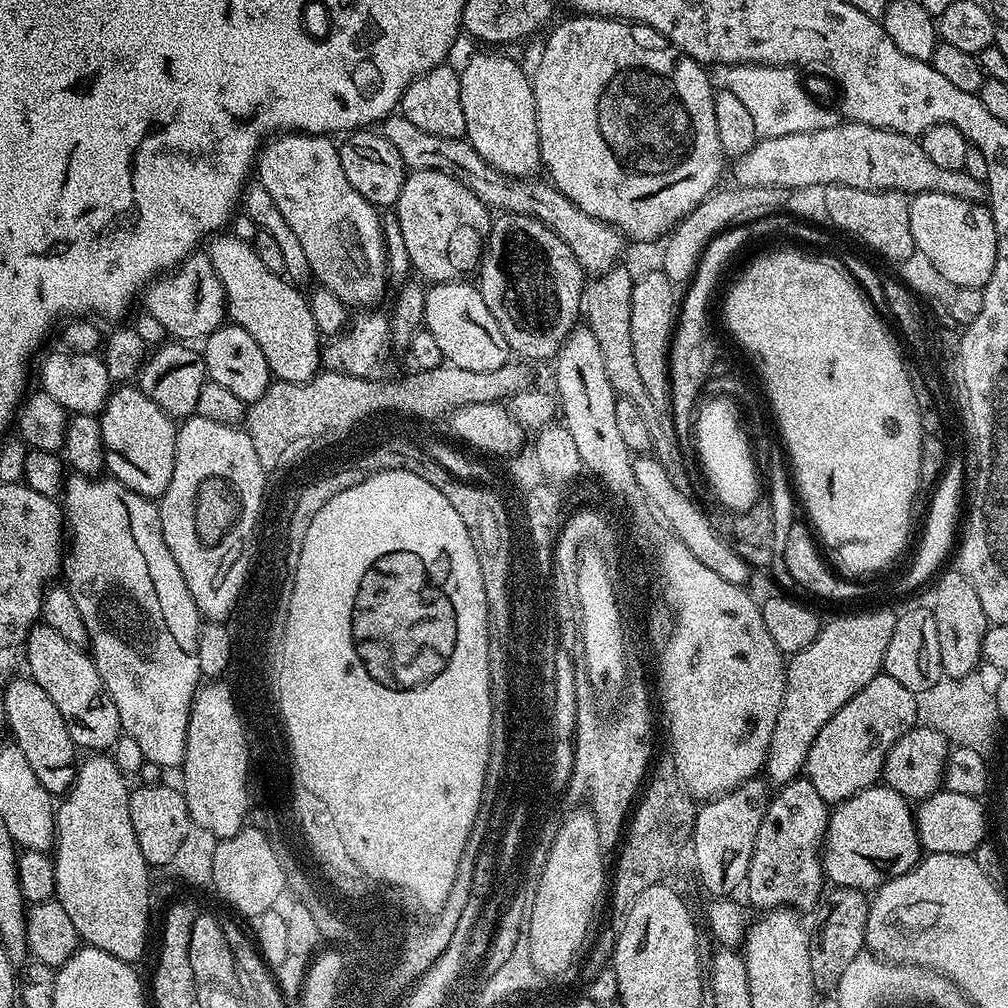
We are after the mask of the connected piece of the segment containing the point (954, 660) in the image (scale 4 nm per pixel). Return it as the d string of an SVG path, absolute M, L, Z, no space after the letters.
M958 570L948 572L936 584L932 592L930 611L938 631L938 644L941 651L944 676L952 679L964 677L977 667L982 660L981 643L990 621L982 610L982 602L974 586Z

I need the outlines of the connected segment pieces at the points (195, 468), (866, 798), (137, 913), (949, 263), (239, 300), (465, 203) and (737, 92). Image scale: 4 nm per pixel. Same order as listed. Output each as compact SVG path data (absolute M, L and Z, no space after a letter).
M195 414L177 427L174 474L170 478L170 486L166 486L163 496L158 500L160 521L166 546L170 546L170 554L174 554L178 570L182 570L186 590L190 590L190 598L194 598L196 608L205 621L222 621L223 612L235 600L247 559L252 556L256 535L252 531L252 516L256 516L256 504L262 504L264 494L263 468L258 462L254 442L250 442L250 434L243 427L214 422L211 418Z
M867 788L831 809L822 849L824 874L829 885L875 890L887 880L906 874L921 858L913 805L893 788Z
M92 754L87 757L89 760L79 765L76 770L76 781L67 792L63 793L61 802L56 808L56 843L54 845L54 859L56 861L56 895L54 899L60 903L62 910L66 910L66 915L70 917L70 922L74 922L74 930L78 930L81 941L85 945L106 950L106 954L114 954L114 958L137 962L144 956L144 947L148 944L148 872L150 865L144 860L142 850L138 846L138 838L134 834L134 822L130 822L130 806L128 798L130 795L130 784L127 784L125 773L121 772L113 757L108 754Z
M917 192L910 200L910 234L914 234L917 252L930 258L935 270L946 282L952 284L953 289L983 288L994 270L994 258L996 257L994 218L983 203L954 198L950 194Z
M233 234L224 235L217 235L206 251L224 287L231 323L242 326L242 330L258 342L276 380L306 382L312 379L322 368L322 333L314 322L314 314L310 314L308 296L291 280L266 270L251 243L240 241Z
M438 170L409 171L394 211L406 242L408 263L421 272L419 275L425 281L445 284L451 280L464 280L479 269L484 241L494 216L488 205L483 204L462 181Z
M734 64L722 81L723 87L730 90L744 105L754 121L757 137L781 136L782 134L802 134L814 130L826 130L838 122L828 108L823 108L796 77L797 69L775 68L769 64Z

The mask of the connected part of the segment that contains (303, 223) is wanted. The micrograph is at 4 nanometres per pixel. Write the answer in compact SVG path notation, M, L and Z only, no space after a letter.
M289 132L287 134L276 134L271 137L261 147L254 165L255 175L258 182L262 186L266 186L266 191L270 194L270 198L274 198L275 204L278 205L278 211L281 212L282 218L286 218L286 223L290 226L290 230L294 230L296 237L302 241L302 251L306 253L306 262L310 262L310 270L314 277L315 283L319 287L330 290L344 304L351 306L356 310L368 310L376 304L384 296L384 291L388 288L388 280L390 273L388 271L388 255L384 252L384 231L380 229L380 212L373 208L370 202L366 202L366 198L362 198L362 194L358 194L358 190L354 190L354 186L350 186L350 182L346 182L346 173L342 171L342 162L340 161L340 150L335 143L331 144L328 136L310 136L307 132Z

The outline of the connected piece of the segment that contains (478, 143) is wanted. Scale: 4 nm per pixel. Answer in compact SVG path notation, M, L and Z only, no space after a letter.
M480 50L468 60L465 68L459 69L462 90L462 115L466 117L464 136L478 154L503 176L532 178L541 171L540 143L538 142L538 114L536 99L529 73L523 72L508 56L495 56L495 51Z

